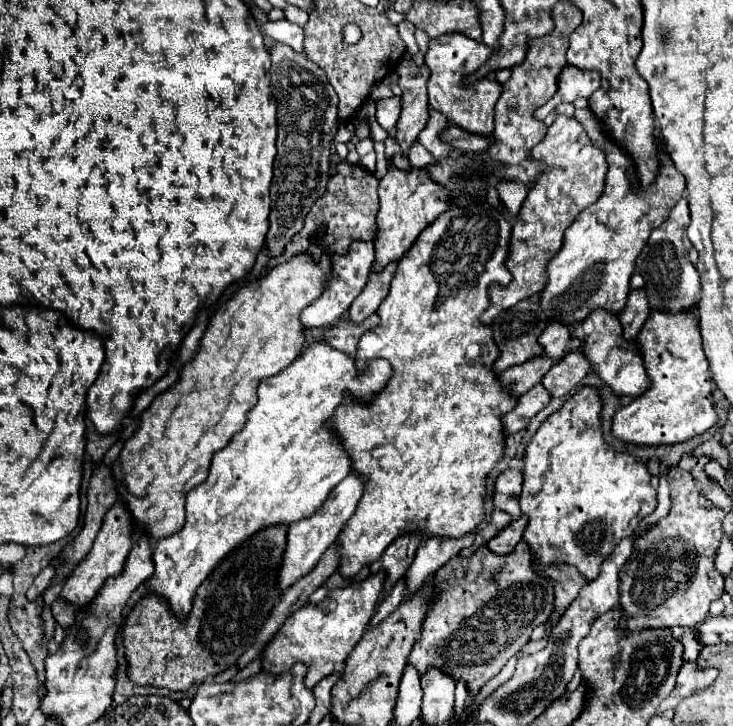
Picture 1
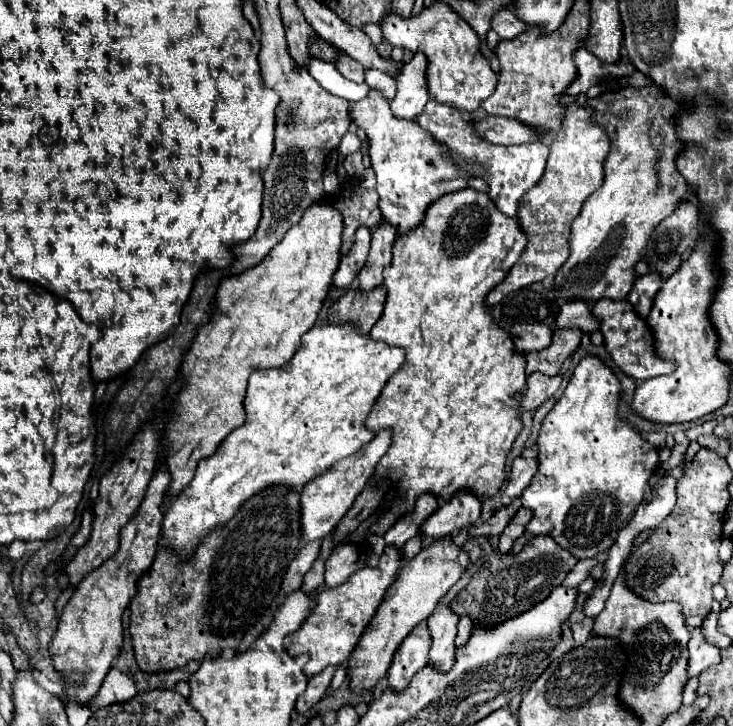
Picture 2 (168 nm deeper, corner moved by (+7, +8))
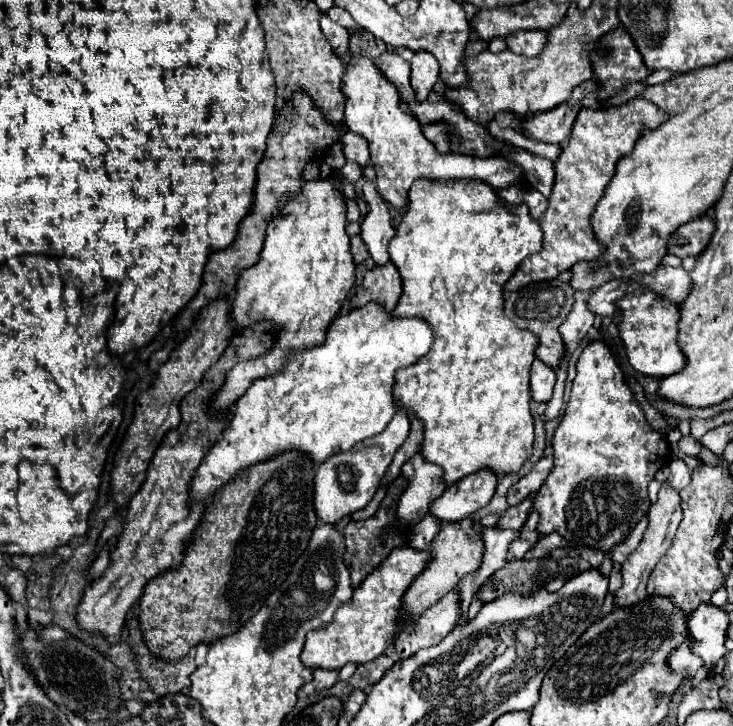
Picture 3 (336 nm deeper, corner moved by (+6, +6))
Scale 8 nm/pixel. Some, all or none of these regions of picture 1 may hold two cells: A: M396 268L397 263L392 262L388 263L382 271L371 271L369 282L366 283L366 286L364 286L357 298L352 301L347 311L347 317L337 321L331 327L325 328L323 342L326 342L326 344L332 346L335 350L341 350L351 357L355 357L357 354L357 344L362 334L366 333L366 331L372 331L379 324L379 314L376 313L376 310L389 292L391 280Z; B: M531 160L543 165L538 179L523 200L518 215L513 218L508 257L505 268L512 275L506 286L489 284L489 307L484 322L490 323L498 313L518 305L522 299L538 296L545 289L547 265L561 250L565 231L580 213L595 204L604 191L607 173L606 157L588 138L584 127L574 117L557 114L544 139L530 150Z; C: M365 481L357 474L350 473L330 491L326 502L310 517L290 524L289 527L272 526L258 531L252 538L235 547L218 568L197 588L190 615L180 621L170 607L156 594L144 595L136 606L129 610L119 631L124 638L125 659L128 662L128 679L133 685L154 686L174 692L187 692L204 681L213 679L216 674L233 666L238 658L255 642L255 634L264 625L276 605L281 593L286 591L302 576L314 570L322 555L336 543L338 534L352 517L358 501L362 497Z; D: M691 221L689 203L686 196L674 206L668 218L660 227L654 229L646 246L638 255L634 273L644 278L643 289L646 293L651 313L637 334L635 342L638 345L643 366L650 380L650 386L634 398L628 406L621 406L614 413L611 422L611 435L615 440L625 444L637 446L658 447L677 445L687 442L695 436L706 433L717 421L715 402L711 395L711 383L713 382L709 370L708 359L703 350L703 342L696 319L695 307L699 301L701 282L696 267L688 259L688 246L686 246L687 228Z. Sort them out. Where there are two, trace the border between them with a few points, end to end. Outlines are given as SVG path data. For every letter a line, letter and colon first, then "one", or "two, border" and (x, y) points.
A: two, border (375, 313), (369, 315), (362, 322), (354, 322), (346, 317)
B: one
C: two, border (288, 527), (285, 545), (276, 573), (277, 585), (282, 591)
D: two, border (651, 311), (657, 310), (670, 314), (683, 312), (695, 314)

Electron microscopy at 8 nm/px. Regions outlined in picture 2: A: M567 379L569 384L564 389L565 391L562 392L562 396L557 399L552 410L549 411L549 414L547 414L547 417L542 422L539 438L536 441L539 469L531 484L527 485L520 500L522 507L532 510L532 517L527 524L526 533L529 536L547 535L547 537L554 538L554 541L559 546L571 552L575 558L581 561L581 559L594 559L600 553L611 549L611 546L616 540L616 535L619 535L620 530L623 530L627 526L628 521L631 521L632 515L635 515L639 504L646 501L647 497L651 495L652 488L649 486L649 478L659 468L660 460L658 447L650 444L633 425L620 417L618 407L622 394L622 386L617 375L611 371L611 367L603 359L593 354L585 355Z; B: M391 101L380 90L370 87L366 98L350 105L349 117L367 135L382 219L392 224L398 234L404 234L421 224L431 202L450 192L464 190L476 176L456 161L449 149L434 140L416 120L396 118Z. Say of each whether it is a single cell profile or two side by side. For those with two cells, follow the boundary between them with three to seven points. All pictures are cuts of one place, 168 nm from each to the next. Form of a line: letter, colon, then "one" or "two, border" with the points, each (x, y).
A: one
B: one

